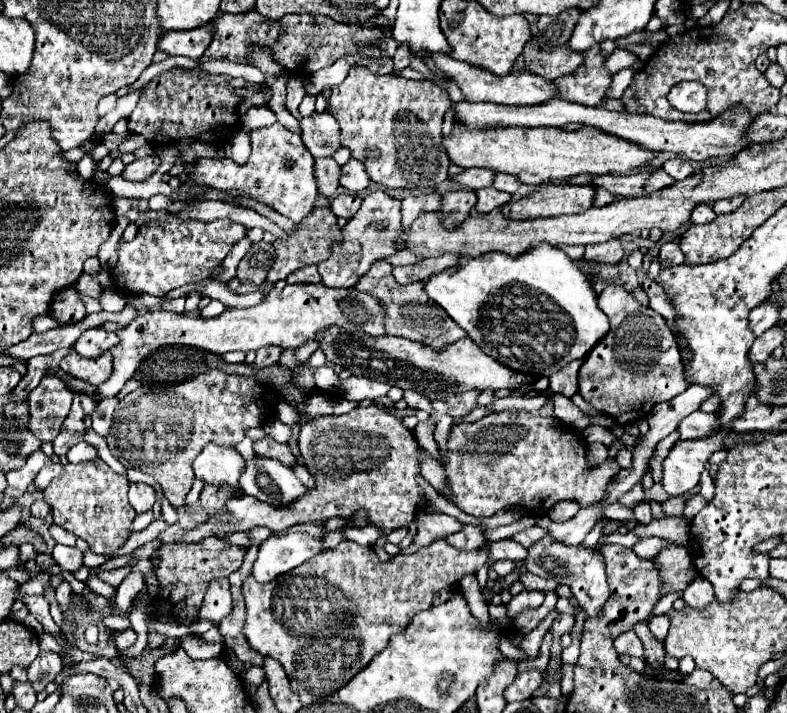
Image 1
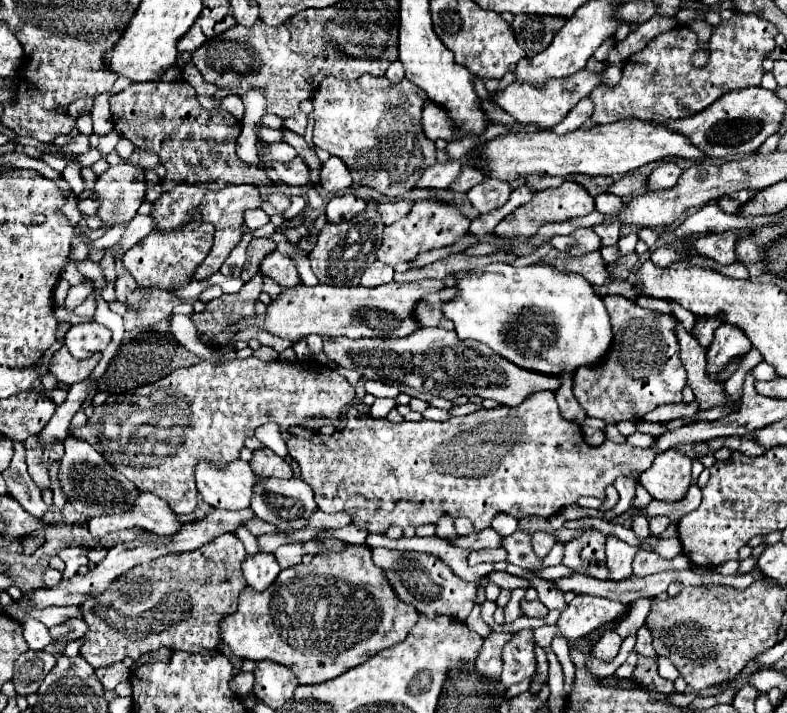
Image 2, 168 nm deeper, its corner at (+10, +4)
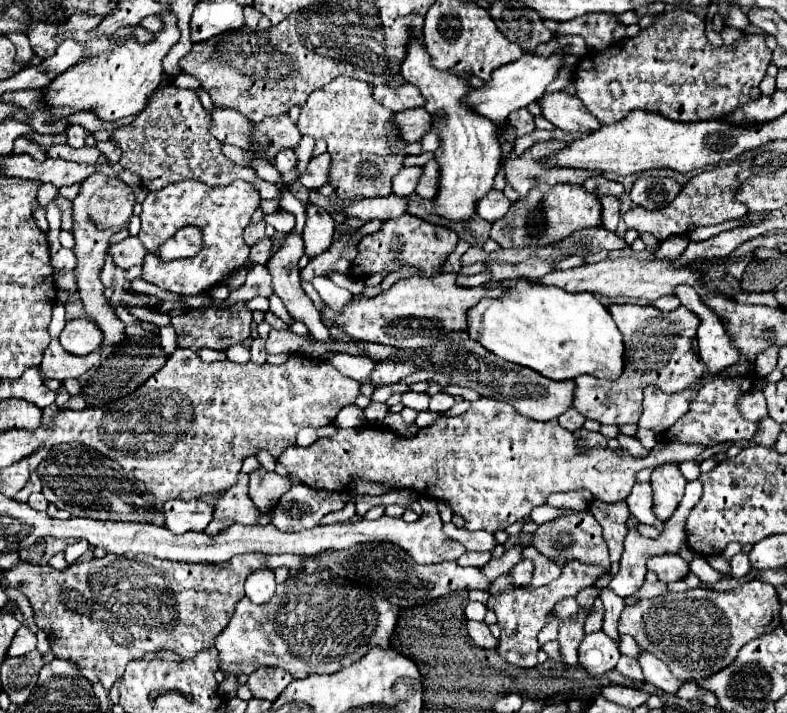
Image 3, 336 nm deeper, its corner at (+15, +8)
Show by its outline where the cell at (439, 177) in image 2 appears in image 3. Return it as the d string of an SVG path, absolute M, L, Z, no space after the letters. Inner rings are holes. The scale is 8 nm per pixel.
M403 167L403 169L397 173L397 177L393 177L393 181L391 181L393 193L399 195L399 197L411 195L411 193L415 191L415 185L417 185L419 175L421 175L419 169L421 169L421 167Z

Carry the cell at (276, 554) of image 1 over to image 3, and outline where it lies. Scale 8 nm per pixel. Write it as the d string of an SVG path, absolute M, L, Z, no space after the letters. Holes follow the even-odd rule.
M257 569L251 571L247 581L245 581L245 595L257 603L263 605L265 601L269 601L275 593L275 575L271 569Z

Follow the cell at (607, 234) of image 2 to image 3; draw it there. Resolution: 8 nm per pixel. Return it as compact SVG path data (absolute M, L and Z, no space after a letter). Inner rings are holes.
M605 195L601 197L601 205L603 205L603 227L609 231L615 231L619 223L619 215L621 215L619 199Z

